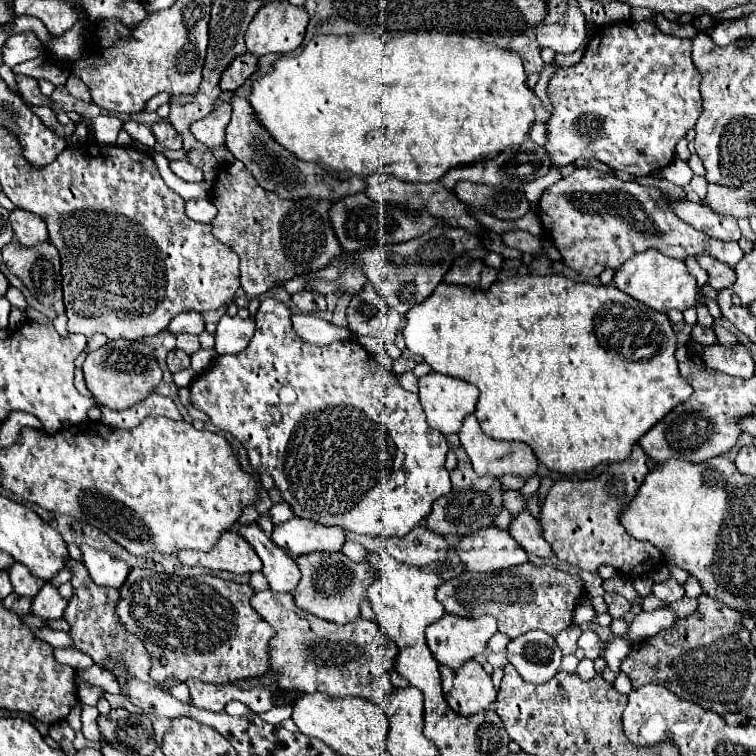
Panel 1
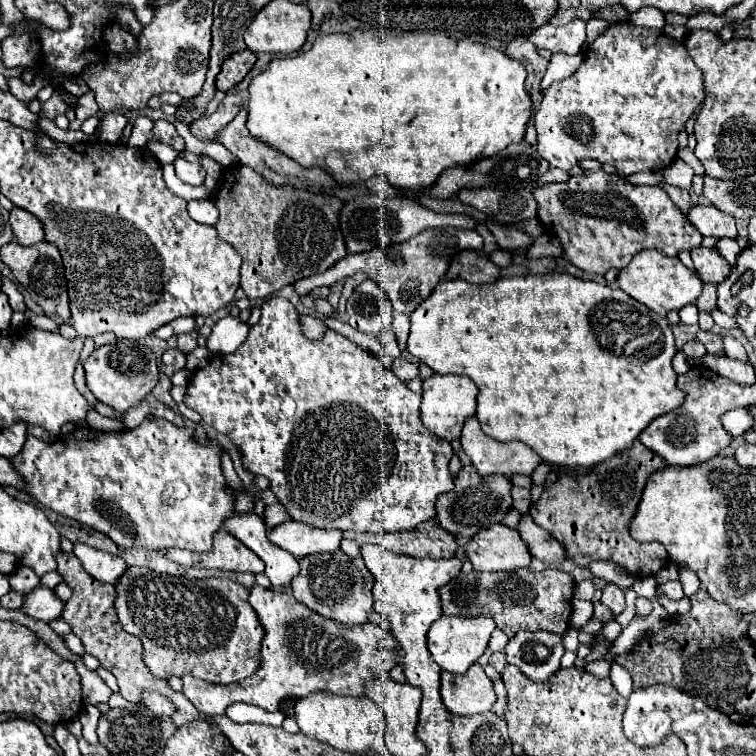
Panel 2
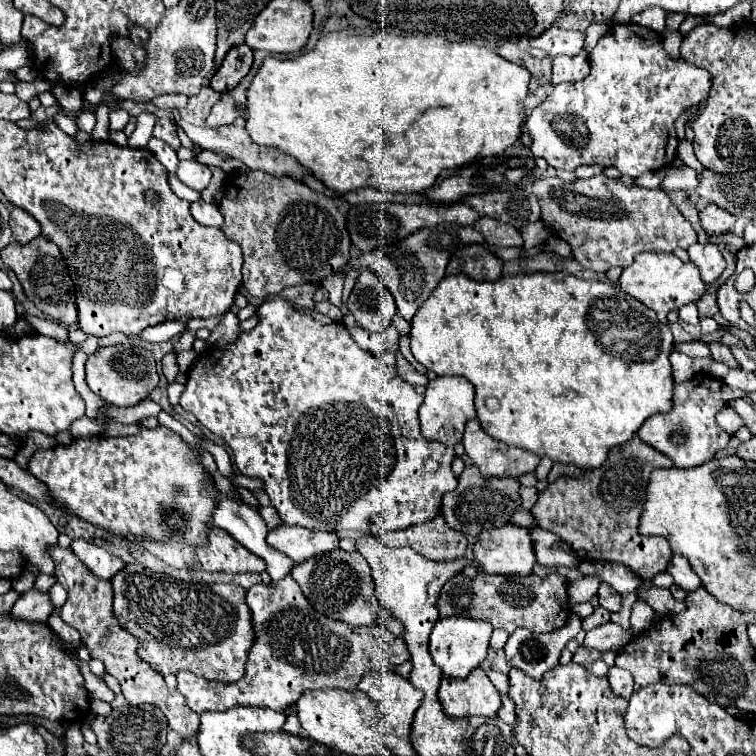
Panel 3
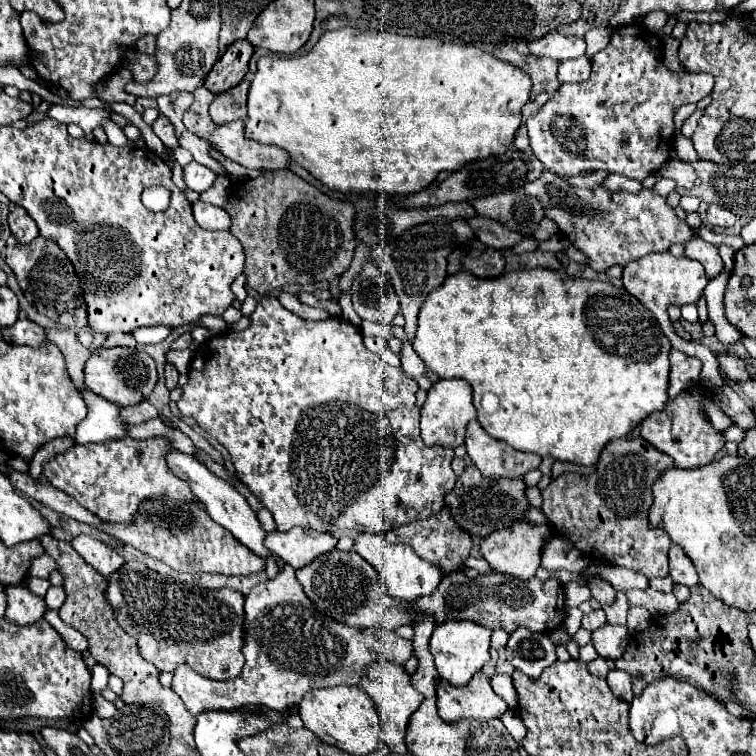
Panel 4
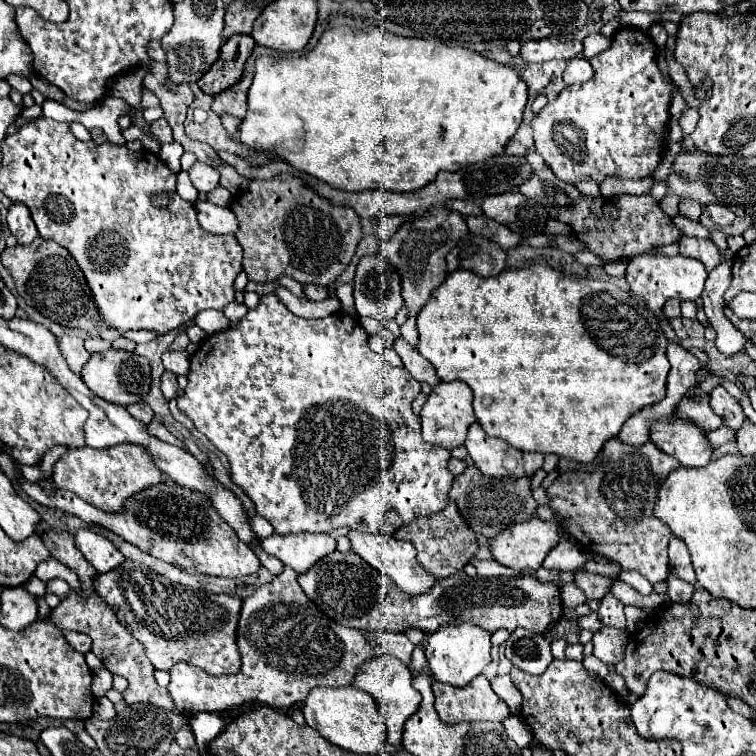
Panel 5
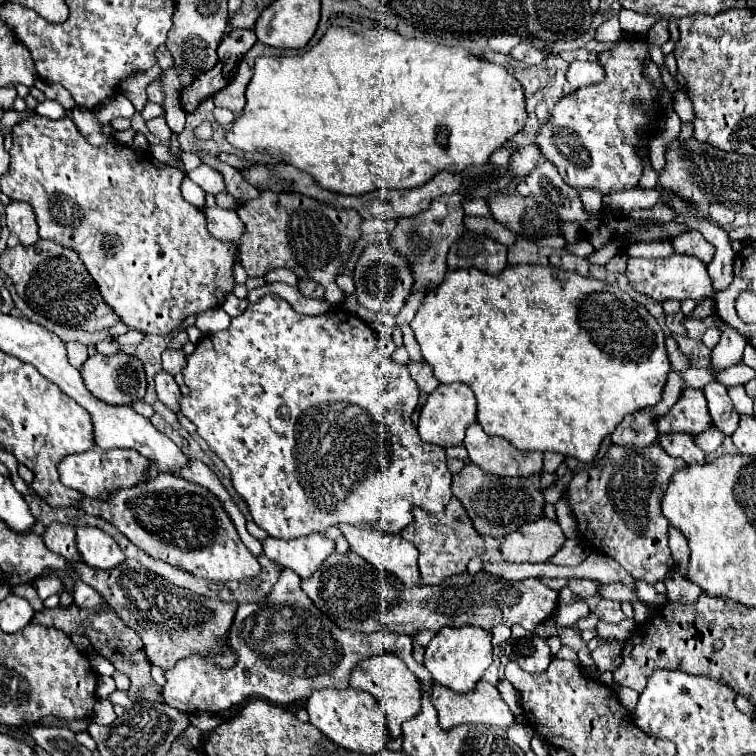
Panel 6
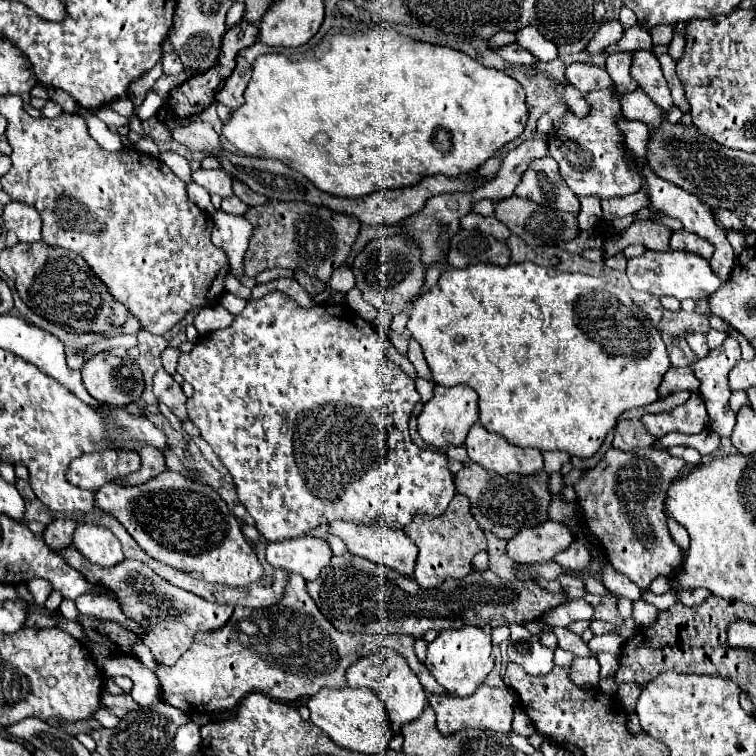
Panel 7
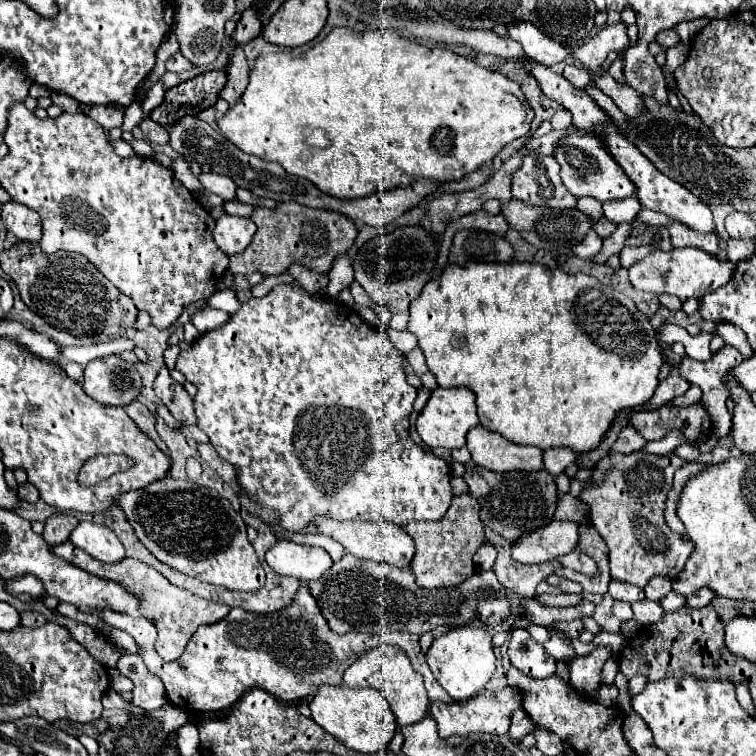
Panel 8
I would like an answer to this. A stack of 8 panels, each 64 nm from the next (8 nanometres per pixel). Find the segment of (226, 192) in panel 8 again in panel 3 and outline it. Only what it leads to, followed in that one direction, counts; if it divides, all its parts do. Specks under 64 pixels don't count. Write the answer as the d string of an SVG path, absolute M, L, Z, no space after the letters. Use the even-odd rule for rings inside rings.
M188 160L188 162L178 164L178 180L198 192L202 192L208 186L210 178L212 178L212 172L206 164L200 164L196 160Z

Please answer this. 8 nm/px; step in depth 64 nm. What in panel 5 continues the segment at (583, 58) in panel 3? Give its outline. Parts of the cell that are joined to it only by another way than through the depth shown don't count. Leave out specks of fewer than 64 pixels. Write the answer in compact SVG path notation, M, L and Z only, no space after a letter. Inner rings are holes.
M570 60L564 70L564 82L566 84L584 84L594 78L594 68L588 60Z

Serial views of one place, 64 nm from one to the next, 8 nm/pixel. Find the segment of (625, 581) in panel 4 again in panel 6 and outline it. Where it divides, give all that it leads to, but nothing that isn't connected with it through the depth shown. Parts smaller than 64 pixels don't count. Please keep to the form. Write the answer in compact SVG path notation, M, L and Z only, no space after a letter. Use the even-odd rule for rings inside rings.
M638 582L636 586L638 586L638 598L640 598L642 602L646 602L646 604L658 604L658 606L662 606L662 604L668 602L666 596L664 596L664 594L658 594L650 584Z

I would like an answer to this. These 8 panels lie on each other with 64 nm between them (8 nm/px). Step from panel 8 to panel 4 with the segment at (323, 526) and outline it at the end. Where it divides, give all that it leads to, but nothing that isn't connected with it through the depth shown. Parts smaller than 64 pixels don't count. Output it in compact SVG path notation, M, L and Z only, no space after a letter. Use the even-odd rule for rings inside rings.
M358 534L354 540L354 550L380 572L388 596L404 602L412 602L418 596L432 594L440 580L444 578L444 574L434 564L428 564L426 560L418 558L408 544L392 544L380 534Z

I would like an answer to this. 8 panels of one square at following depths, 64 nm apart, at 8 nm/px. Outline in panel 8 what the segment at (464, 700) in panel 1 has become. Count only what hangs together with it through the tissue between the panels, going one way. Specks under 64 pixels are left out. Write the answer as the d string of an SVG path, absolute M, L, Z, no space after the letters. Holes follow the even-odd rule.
M504 688L502 692L488 692L484 690L476 698L470 698L464 704L444 704L444 702L432 702L430 704L430 714L438 724L438 736L440 738L450 738L450 736L468 736L468 734L478 734L478 732L488 732L488 734L506 734L510 726L510 716L516 708L522 708L524 696L520 688Z

